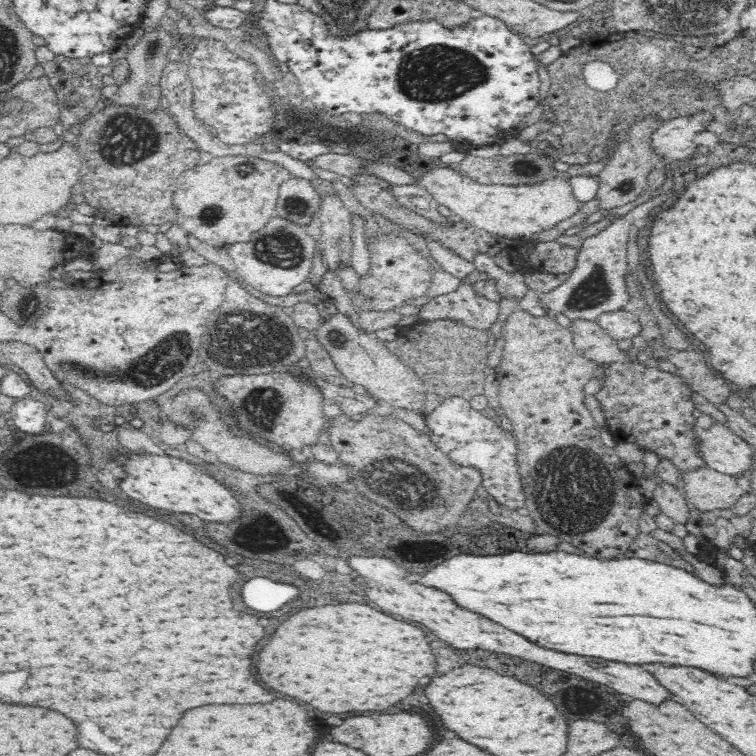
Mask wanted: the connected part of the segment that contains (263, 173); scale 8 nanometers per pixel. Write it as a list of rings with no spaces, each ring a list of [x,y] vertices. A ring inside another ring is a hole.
[[[224,156],[212,158],[208,164],[186,170],[178,178],[178,190],[174,192],[174,203],[178,208],[176,223],[190,235],[196,236],[202,242],[222,249],[223,246],[234,242],[248,242],[250,234],[258,232],[262,226],[277,215],[276,204],[280,185],[292,176],[281,165],[265,159],[250,156]]]

